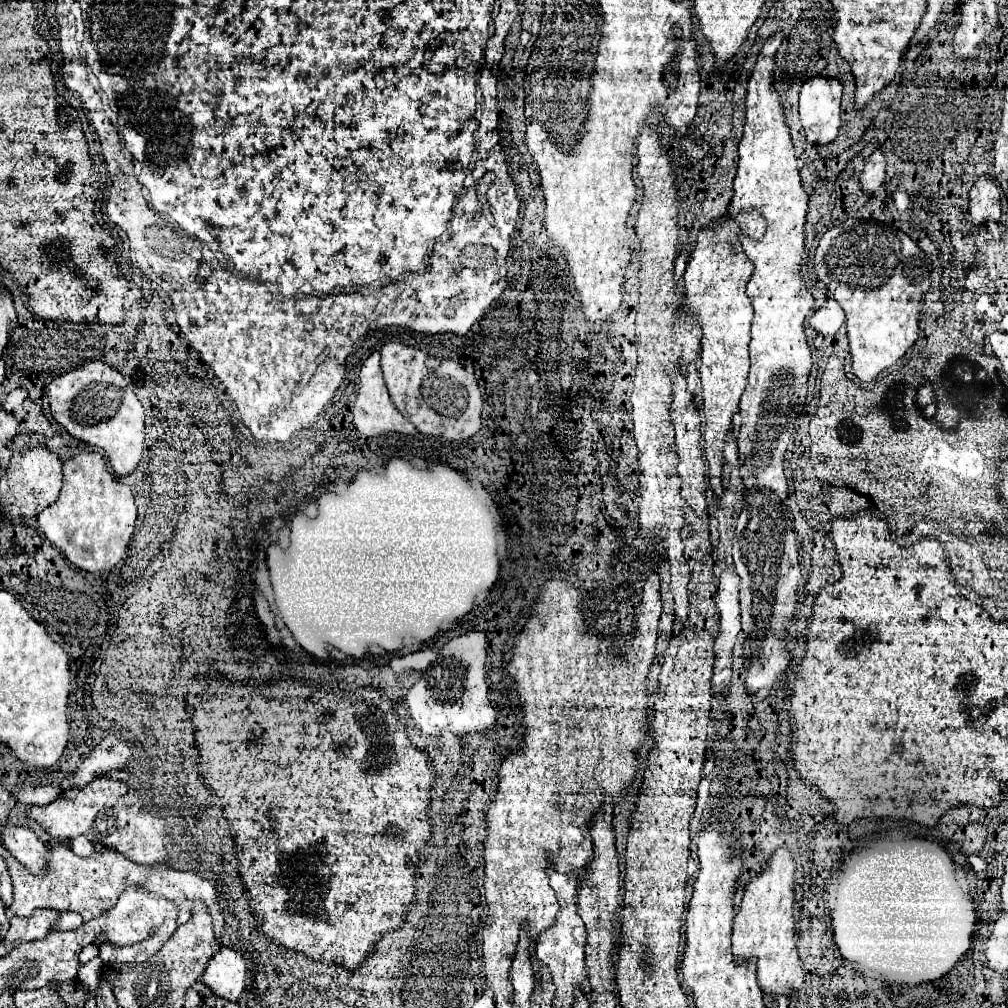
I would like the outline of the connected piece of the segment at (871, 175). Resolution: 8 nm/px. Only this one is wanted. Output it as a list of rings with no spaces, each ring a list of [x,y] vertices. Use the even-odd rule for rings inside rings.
[[[881,150],[876,151],[876,153],[868,159],[868,163],[866,163],[864,171],[862,171],[862,177],[860,177],[862,187],[864,187],[866,193],[870,193],[870,189],[876,189],[880,183],[884,182],[886,176],[886,169],[882,169],[882,167],[886,165],[884,159],[884,154]],[[880,177],[884,177],[884,179],[880,181]]]

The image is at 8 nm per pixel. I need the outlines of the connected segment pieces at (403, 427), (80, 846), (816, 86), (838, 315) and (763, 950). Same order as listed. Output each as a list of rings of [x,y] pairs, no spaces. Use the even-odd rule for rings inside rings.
[[[374,351],[372,355],[366,357],[366,361],[360,367],[360,387],[358,387],[358,397],[356,403],[350,405],[350,413],[352,413],[352,423],[356,425],[356,429],[360,433],[368,433],[370,435],[386,435],[386,433],[406,433],[406,435],[414,435],[416,427],[394,407],[384,379],[382,379],[382,369],[380,369],[380,353]]]
[[[84,835],[72,839],[70,845],[72,845],[72,851],[74,851],[76,855],[82,855],[82,857],[86,857],[86,855],[90,855],[90,853],[94,851],[94,843],[92,843],[90,839],[86,839]]]
[[[812,77],[800,89],[800,121],[808,143],[828,145],[840,127],[842,85],[838,79]]]
[[[828,299],[824,307],[816,309],[810,317],[810,327],[814,329],[816,335],[824,335],[824,337],[836,335],[842,325],[844,325],[844,311],[832,299]]]
[[[786,845],[778,847],[770,863],[758,877],[754,877],[742,897],[740,911],[734,917],[732,955],[736,963],[756,959],[756,973],[768,973],[768,995],[794,997],[804,985],[804,967],[794,943],[794,909],[792,909],[792,853]]]

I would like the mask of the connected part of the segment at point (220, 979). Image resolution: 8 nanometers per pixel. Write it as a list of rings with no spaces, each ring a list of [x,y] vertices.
[[[220,947],[220,951],[208,961],[202,981],[214,991],[214,995],[226,1001],[238,1001],[246,991],[248,973],[248,961],[242,953],[230,947]]]

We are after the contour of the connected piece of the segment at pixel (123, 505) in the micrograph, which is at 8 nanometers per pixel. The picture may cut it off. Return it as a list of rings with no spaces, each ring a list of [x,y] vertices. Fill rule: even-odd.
[[[78,453],[68,461],[64,461],[64,485],[60,497],[56,499],[54,505],[46,507],[38,515],[38,527],[44,531],[46,539],[58,551],[62,551],[74,567],[84,571],[108,571],[124,557],[136,527],[136,505],[132,491],[128,485],[112,477],[102,453]]]

